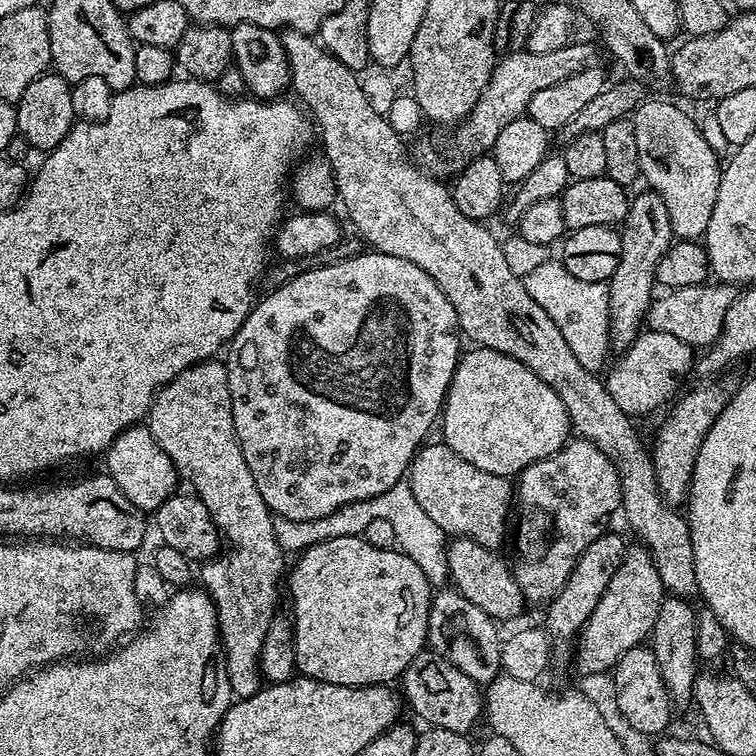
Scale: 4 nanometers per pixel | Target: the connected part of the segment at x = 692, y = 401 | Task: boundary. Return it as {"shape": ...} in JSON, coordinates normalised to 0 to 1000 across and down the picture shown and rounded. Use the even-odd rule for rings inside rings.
{"shape":[[[926,508],[922,513],[913,515],[905,525],[902,524],[888,536],[889,550],[881,552],[874,558],[873,567],[868,571],[868,583],[862,590],[860,589],[869,647],[880,665],[888,669],[899,669],[909,663],[910,644],[915,640],[918,611],[923,606],[923,595],[939,563],[944,563],[947,549],[962,537],[966,519],[952,508],[942,508],[938,513]]]}

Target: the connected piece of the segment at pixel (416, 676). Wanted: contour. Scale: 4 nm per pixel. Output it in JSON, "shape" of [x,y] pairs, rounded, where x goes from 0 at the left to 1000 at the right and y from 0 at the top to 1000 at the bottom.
{"shape":[[[562,860],[550,868],[548,876],[538,882],[529,898],[533,922],[538,935],[548,939],[549,944],[561,952],[567,962],[597,966],[601,970],[620,972],[623,964],[631,958],[634,950],[640,944],[640,918],[636,909],[618,897],[611,886],[606,886],[599,877],[595,877],[587,868],[570,860]]]}

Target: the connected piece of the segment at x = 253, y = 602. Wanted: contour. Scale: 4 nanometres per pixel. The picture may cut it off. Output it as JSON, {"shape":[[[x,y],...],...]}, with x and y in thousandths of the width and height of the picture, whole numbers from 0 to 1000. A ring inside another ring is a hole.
{"shape":[[[290,475],[269,476],[265,481],[241,489],[208,517],[201,528],[201,541],[193,552],[193,565],[198,574],[220,595],[225,611],[230,611],[233,628],[239,636],[254,640],[253,649],[278,675],[280,688],[291,700],[295,713],[308,720],[307,731],[298,741],[282,738],[269,747],[263,771],[279,794],[286,798],[286,816],[291,824],[291,851],[296,854],[296,874],[304,897],[307,919],[312,923],[335,921],[347,909],[344,866],[352,849],[352,833],[357,833],[360,816],[366,813],[365,782],[373,778],[373,758],[377,755],[378,731],[369,722],[364,709],[364,687],[356,677],[325,606],[320,606],[320,590],[310,569],[310,548],[304,532],[302,509],[302,483]]]}

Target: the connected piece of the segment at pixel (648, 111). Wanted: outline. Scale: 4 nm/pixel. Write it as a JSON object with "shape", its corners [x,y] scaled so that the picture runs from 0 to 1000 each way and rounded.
{"shape":[[[848,132],[833,157],[839,167],[839,177],[844,181],[844,209],[847,210],[847,233],[856,247],[870,254],[881,267],[889,290],[889,311],[902,317],[921,317],[930,313],[934,299],[939,294],[939,283],[944,283],[944,262],[950,262],[950,241],[955,226],[955,212],[951,212],[948,197],[929,183],[919,157],[910,153],[894,138],[884,132]]]}

